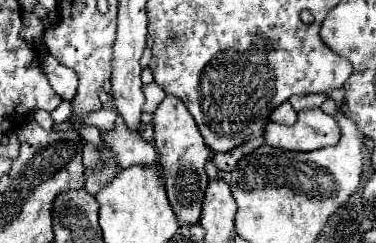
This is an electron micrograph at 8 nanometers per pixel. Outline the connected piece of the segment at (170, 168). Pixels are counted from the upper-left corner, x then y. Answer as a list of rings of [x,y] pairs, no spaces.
[[[165,95],[165,99],[159,103],[159,107],[153,113],[153,129],[155,129],[155,149],[159,153],[159,165],[165,173],[165,189],[169,203],[183,225],[193,225],[199,221],[203,195],[207,189],[207,175],[205,175],[205,163],[211,155],[207,145],[203,143],[203,137],[187,111],[185,103],[179,101],[175,95]]]

